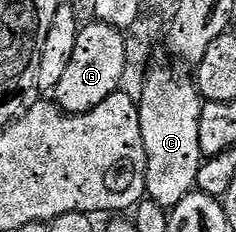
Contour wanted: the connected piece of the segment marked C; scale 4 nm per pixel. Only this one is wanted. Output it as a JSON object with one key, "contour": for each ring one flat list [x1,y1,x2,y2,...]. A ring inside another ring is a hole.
{"contour":[[153,66,147,74,147,82,151,86,147,85,142,90,142,99,138,104,142,141,148,162,144,189,147,198,153,199,159,207,165,209,176,207,182,197,193,191,202,162,198,145,202,98,197,91,197,84,191,78,188,79,172,67]]}

